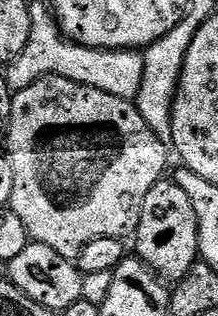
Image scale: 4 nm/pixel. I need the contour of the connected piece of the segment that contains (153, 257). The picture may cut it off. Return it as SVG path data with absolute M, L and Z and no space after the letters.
M170 178L160 179L153 189L145 196L145 205L141 205L141 221L133 236L135 242L134 254L143 260L160 279L178 281L189 273L189 269L200 258L199 226L197 213L189 202L181 185Z

